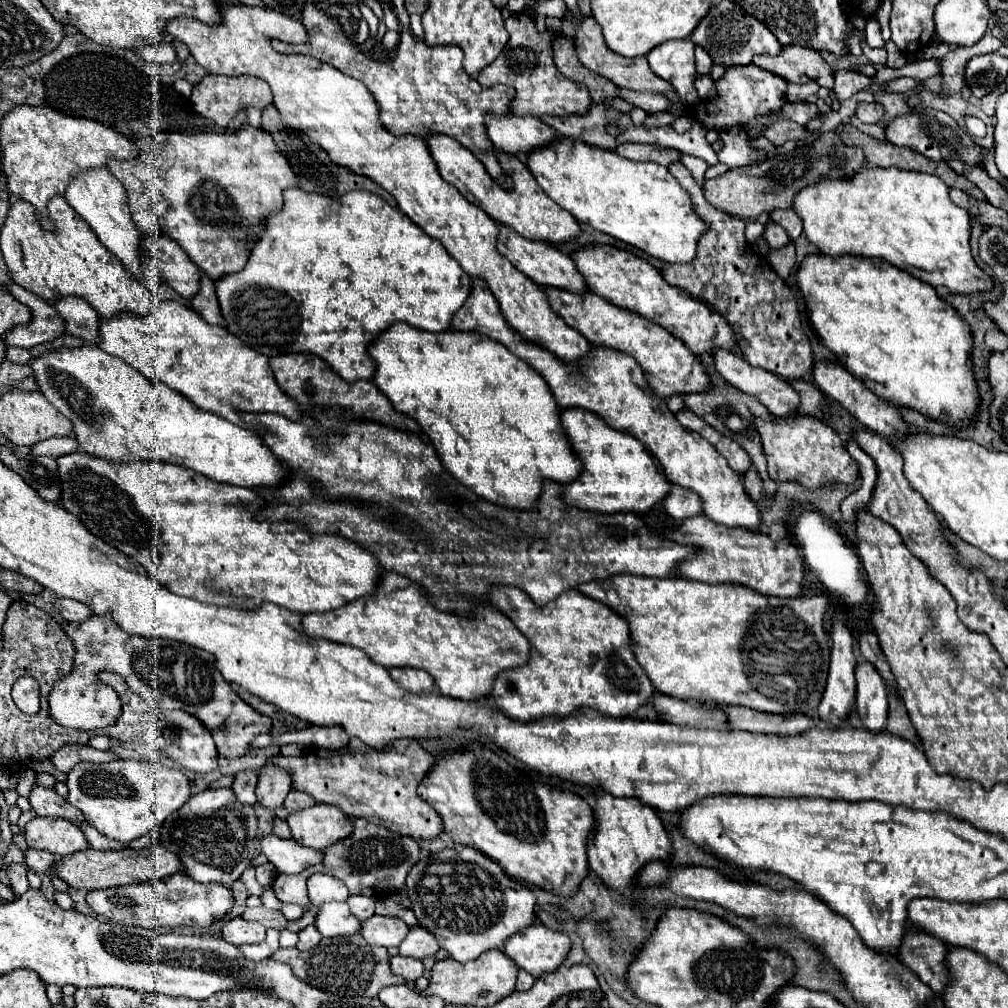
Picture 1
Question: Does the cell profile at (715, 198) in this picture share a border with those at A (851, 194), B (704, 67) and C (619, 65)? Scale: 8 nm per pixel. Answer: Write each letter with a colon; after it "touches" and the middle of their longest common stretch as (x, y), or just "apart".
A: touches (823, 180)
B: apart
C: apart

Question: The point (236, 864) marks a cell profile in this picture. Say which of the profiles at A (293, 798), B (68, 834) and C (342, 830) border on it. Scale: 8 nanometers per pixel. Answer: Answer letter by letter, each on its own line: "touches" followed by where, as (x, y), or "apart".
A: apart
B: apart
C: apart

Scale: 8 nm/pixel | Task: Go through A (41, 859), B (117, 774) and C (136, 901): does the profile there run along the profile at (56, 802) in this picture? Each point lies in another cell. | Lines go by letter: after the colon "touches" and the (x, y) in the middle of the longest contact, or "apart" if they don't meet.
A: apart
B: touches (77, 808)
C: apart

